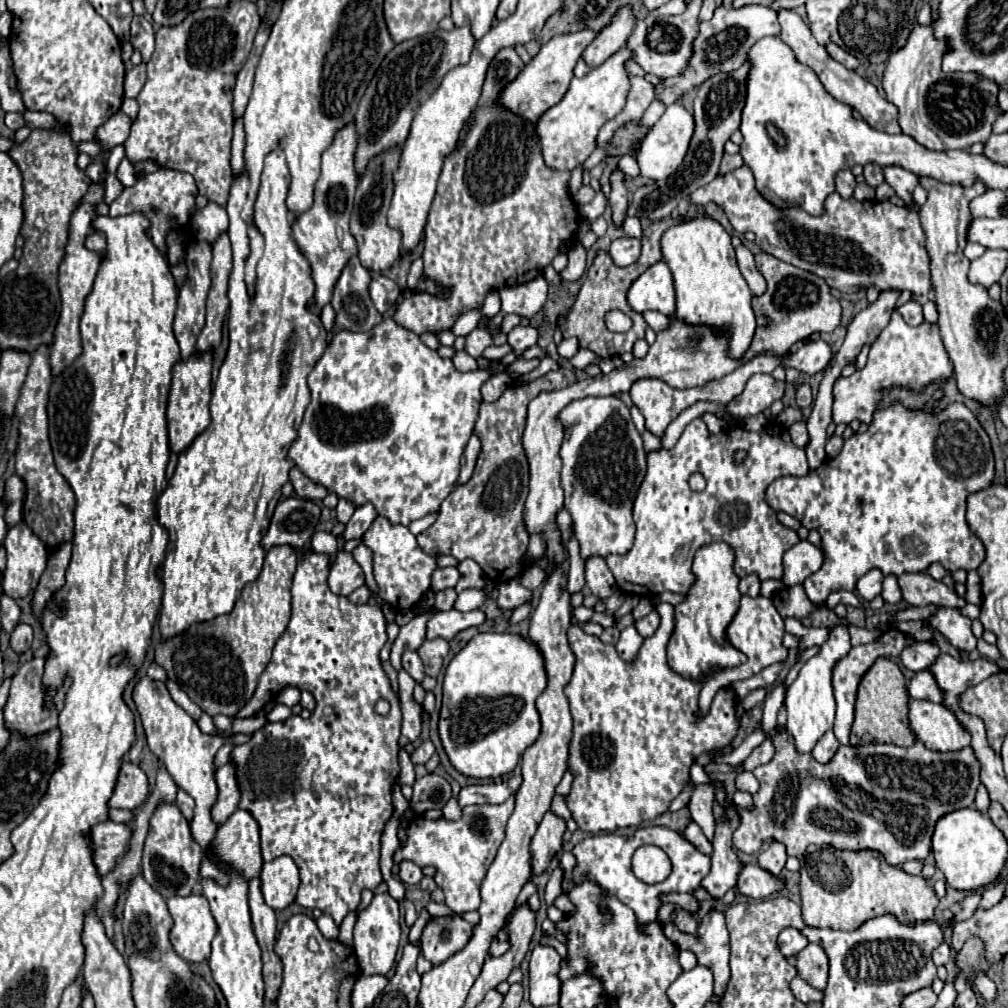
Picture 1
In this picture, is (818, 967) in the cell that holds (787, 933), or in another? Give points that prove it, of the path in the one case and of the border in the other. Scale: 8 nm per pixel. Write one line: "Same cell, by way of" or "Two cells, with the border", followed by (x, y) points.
Two cells, with the border (793, 961), (796, 957), (796, 954), (799, 954), (800, 950), (803, 950), (809, 944), (809, 942)

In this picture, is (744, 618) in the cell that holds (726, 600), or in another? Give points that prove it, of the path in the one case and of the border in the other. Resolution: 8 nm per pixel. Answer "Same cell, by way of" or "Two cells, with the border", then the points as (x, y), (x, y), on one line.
Two cells, with the border (747, 658), (743, 652), (736, 650), (725, 637), (726, 628), (732, 621), (734, 614), (738, 611), (743, 595)

